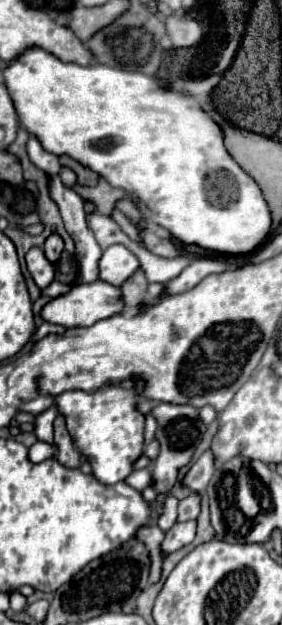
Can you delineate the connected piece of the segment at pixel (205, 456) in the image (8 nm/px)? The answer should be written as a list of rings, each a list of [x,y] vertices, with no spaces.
[[[211,450],[203,452],[201,458],[189,468],[189,472],[183,478],[183,484],[187,484],[193,492],[201,492],[205,490],[205,486],[209,484],[211,476],[215,472],[215,456]]]

